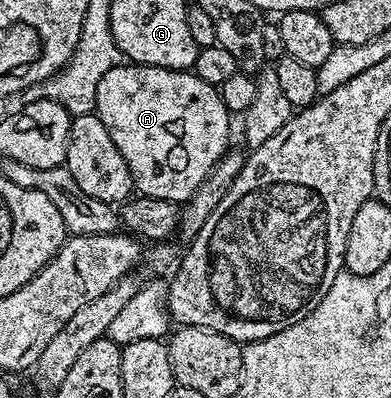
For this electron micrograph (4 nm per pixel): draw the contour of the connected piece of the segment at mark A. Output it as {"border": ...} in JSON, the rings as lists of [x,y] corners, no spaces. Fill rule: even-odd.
{"border":[[[123,63],[112,67],[100,87],[96,87],[96,112],[108,127],[116,151],[124,155],[134,188],[141,196],[185,203],[197,191],[214,165],[228,152],[232,114],[224,107],[222,94],[215,86],[204,83],[193,71],[161,69],[151,65]]]}

